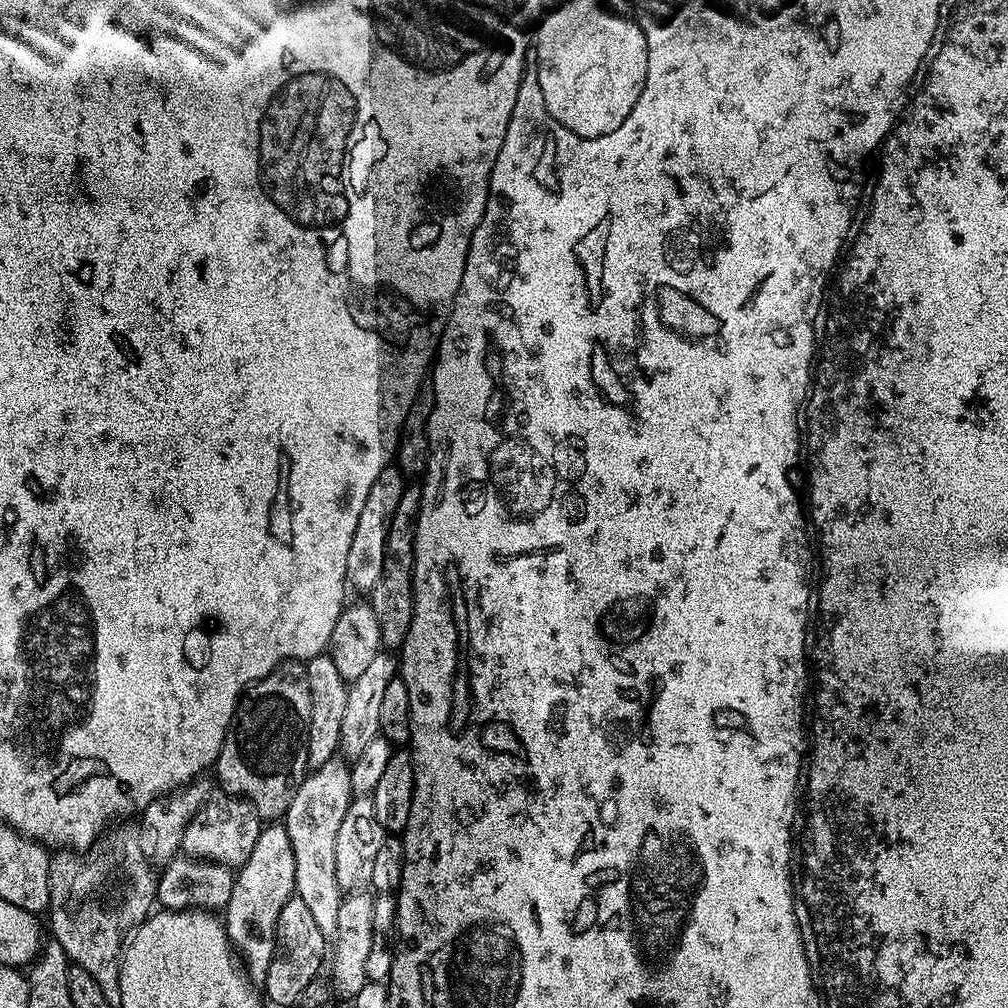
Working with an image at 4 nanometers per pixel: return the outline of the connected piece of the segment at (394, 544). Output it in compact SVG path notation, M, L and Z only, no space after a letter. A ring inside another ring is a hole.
M412 482L405 487L402 498L398 498L398 510L394 510L386 534L386 554L382 562L382 574L370 593L374 618L378 618L380 643L388 650L399 649L410 630L410 622L412 621L412 563L414 562L414 542L416 541L416 519L420 513L420 499L423 496L423 487L419 483Z

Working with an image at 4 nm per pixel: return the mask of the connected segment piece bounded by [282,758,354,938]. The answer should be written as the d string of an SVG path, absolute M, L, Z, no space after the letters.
M335 758L324 766L311 769L304 781L296 785L294 798L282 818L286 834L290 836L290 847L294 850L295 895L306 902L318 930L326 938L335 936L338 930L338 906L342 893L338 886L338 873L334 863L334 845L342 817L350 806L353 794L350 790L350 767L343 759Z

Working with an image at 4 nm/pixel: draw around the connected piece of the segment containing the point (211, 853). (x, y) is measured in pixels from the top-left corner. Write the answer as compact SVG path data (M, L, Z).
M213 794L190 818L186 834L182 834L180 851L191 860L209 860L238 870L246 858L250 858L250 850L254 850L254 842L258 842L261 827L261 818L249 800L242 796Z

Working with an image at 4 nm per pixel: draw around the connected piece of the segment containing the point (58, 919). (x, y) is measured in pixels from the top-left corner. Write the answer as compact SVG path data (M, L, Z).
M120 822L109 827L89 848L60 850L52 856L50 866L50 902L47 919L52 919L51 939L57 940L68 953L72 964L82 966L98 981L102 994L113 1006L120 1003L120 949L133 928L147 920L156 904L157 869L146 858L140 841L140 829L135 823Z

